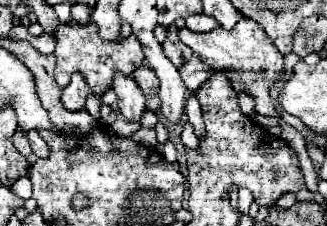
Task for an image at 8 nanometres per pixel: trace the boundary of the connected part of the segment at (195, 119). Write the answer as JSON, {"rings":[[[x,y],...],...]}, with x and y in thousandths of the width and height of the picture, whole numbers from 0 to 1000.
{"rings":[[[578,420],[572,438],[572,473],[566,473],[566,500],[572,500],[572,535],[590,553],[596,571],[596,597],[602,615],[615,615],[615,597],[627,597],[627,553],[621,553],[621,518],[615,518],[615,473],[609,473],[609,447],[596,420]]]}

